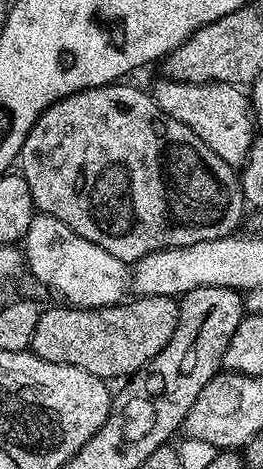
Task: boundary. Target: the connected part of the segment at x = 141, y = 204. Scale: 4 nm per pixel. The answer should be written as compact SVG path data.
M116 81L106 87L88 86L85 91L64 95L59 102L45 108L39 120L32 125L31 131L22 139L17 167L23 180L29 185L29 193L35 203L36 212L57 217L60 223L68 223L72 231L93 241L98 247L108 251L114 259L122 259L127 265L134 264L141 257L154 251L163 251L166 247L192 247L194 243L226 239L238 228L235 226L243 215L244 207L237 194L236 174L234 177L231 173L232 164L226 163L217 153L213 153L213 149L202 143L184 123L162 111L148 92L146 95L135 87L122 87L123 85L122 82Z

